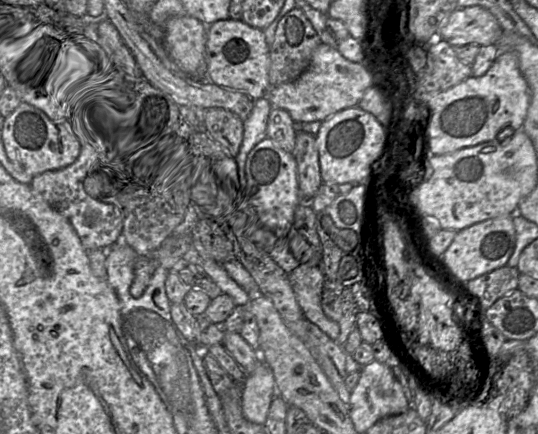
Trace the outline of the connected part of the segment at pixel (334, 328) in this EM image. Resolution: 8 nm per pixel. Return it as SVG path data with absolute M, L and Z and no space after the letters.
M296 261L287 271L287 280L292 287L298 305L305 318L316 325L330 339L339 335L339 326L330 320L321 307L323 275L315 263Z

